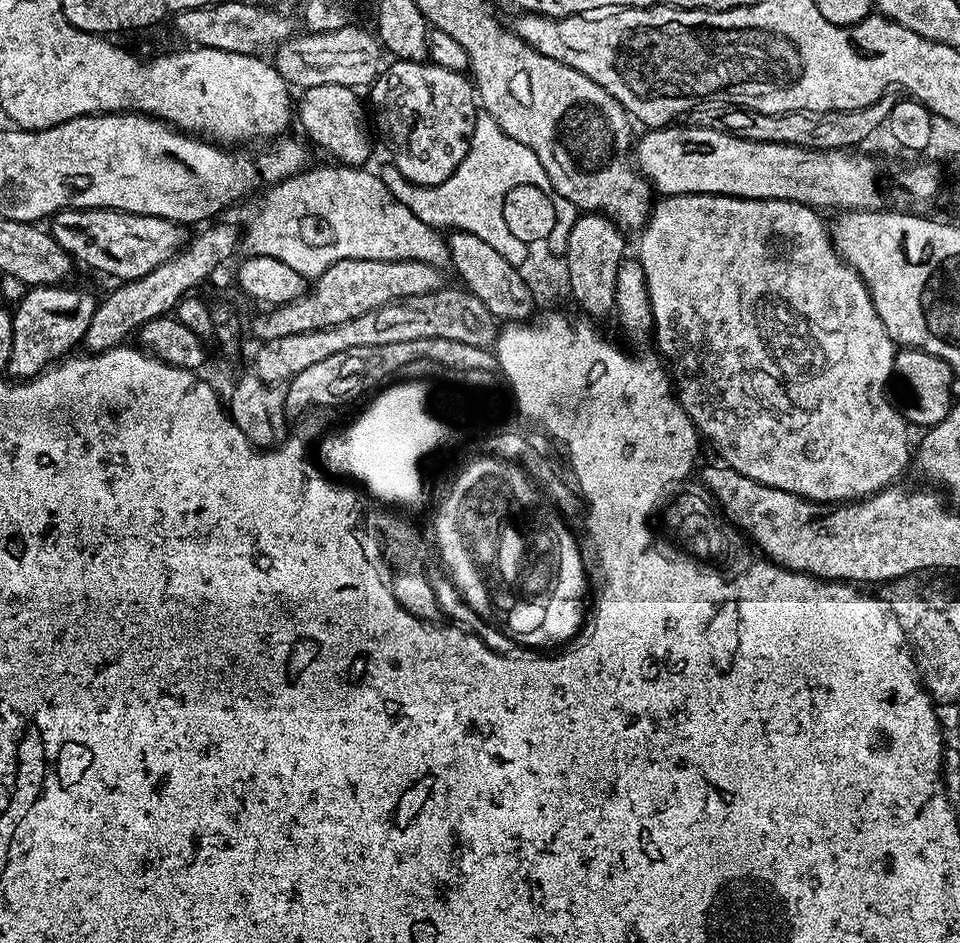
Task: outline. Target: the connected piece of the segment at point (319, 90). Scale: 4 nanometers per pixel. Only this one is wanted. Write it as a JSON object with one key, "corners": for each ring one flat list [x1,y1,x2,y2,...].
{"corners":[[325,85,303,89,296,104,296,118,309,138,322,149,330,152,335,161,345,167,363,167,369,162,372,152,370,134,372,130,368,112,352,88]]}

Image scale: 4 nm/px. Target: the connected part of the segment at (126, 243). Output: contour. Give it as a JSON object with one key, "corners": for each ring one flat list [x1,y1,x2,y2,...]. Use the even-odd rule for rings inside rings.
{"corners":[[64,209,51,217,49,232,63,249,70,253,75,261,84,262,88,267,117,281,130,281,150,273,164,261,169,260,186,245,189,231,183,224,154,215,136,215,112,209]]}

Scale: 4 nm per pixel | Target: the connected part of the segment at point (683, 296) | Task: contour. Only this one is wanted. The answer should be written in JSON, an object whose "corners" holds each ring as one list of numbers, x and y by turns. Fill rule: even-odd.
{"corners":[[706,194,665,196,653,203,648,222,639,233,639,236,641,236,638,259,642,270,646,274,648,297,650,298,650,306,652,307,654,337,656,336,656,344,660,347,661,352,659,352,659,355,666,361,667,367,674,377,674,388,679,395,680,405,684,407,686,412,690,414,690,418,696,423,696,431,700,433,707,443,709,440,720,451,720,456,724,459,721,461,727,467,738,470,738,474,746,474,746,478,750,478,754,482,765,484,766,486,774,486,778,490,786,490,790,494,798,494,807,500,816,500,819,504,838,504,841,502,863,500,864,497,872,496,875,492,881,492,889,484,897,483,901,479,900,475,903,474,904,467,907,464,909,467,910,464,910,448,908,452,908,431,910,431,910,425,901,416,899,407,897,407,893,397,890,395,890,381,893,379,892,367,894,366,894,358,898,351,897,345,893,344,890,334,886,334,886,326,882,322,882,318,878,318,878,310,874,310,874,302,870,298,870,290,866,286,866,282,836,253,836,248,832,245,832,234,829,225,826,223,826,220,824,224,824,220,820,216,823,215,817,209,805,204,799,204,798,202,790,202,789,200,747,200,746,198,738,198,737,196,707,196]]}

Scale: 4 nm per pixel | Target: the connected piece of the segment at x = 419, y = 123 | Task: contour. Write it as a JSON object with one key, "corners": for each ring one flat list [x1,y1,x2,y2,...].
{"corners":[[393,59,391,63,385,67,384,71,380,73,379,78,370,86,370,92,372,92,372,106,370,102,370,112,373,117,376,115,376,122,374,118,375,131,377,133,380,131,381,134,384,135,384,140,388,143,389,150,392,151,390,163,392,163,406,179,415,184,421,184,422,186,434,186,438,182,444,182,446,178,450,178,450,174,454,174,454,170,458,170,462,158,466,158,466,154,468,153,468,143,472,141,474,126,476,125,476,113,478,111,478,97,473,81,469,79,465,73,446,70,442,66,431,62]]}

